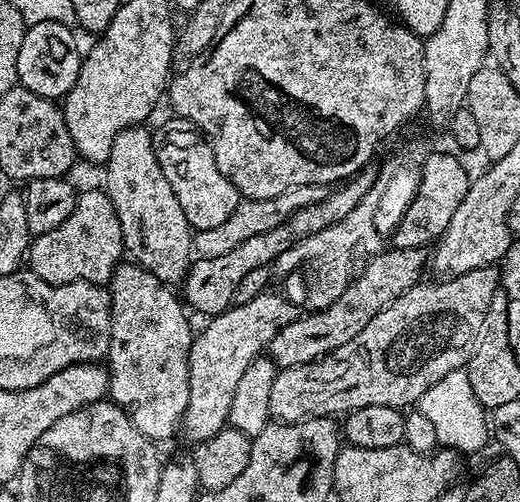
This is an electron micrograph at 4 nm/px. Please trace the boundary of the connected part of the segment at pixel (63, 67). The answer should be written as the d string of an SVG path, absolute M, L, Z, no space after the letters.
M64 22L30 23L21 40L21 52L17 52L18 85L24 86L29 92L37 92L37 96L52 100L66 98L73 84L77 84L77 76L83 63L75 32Z

